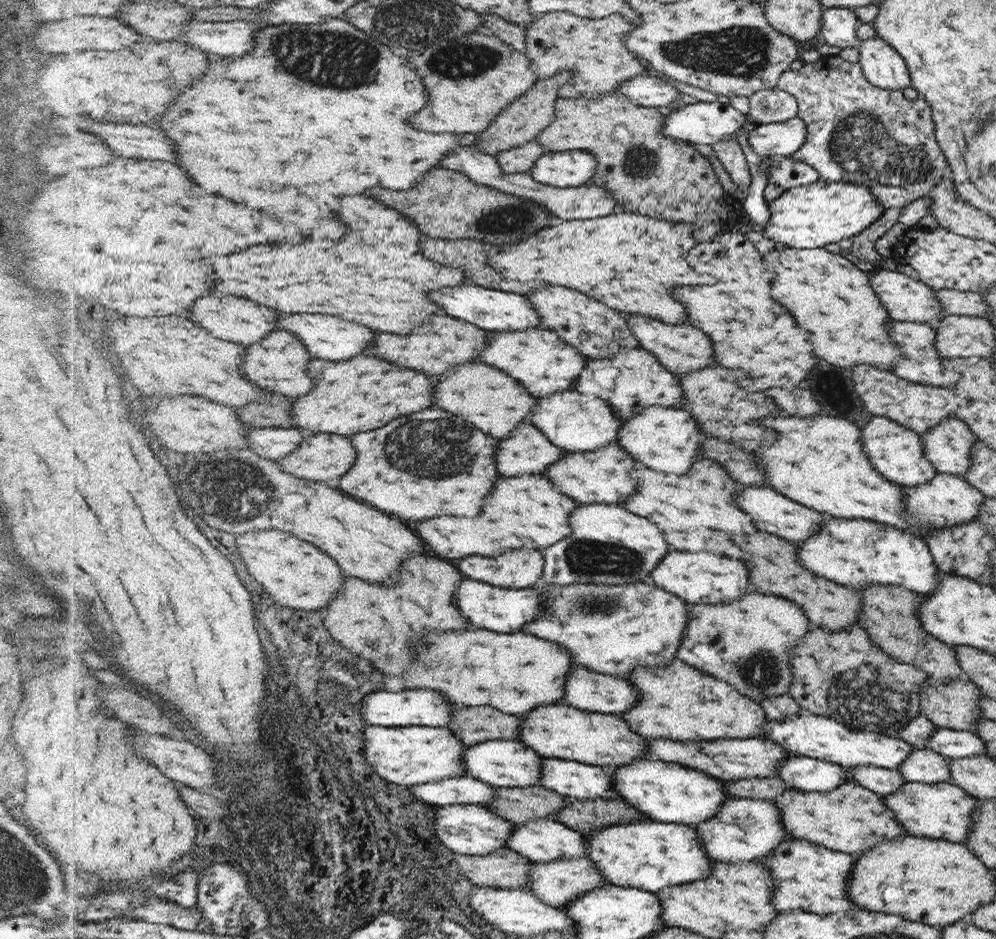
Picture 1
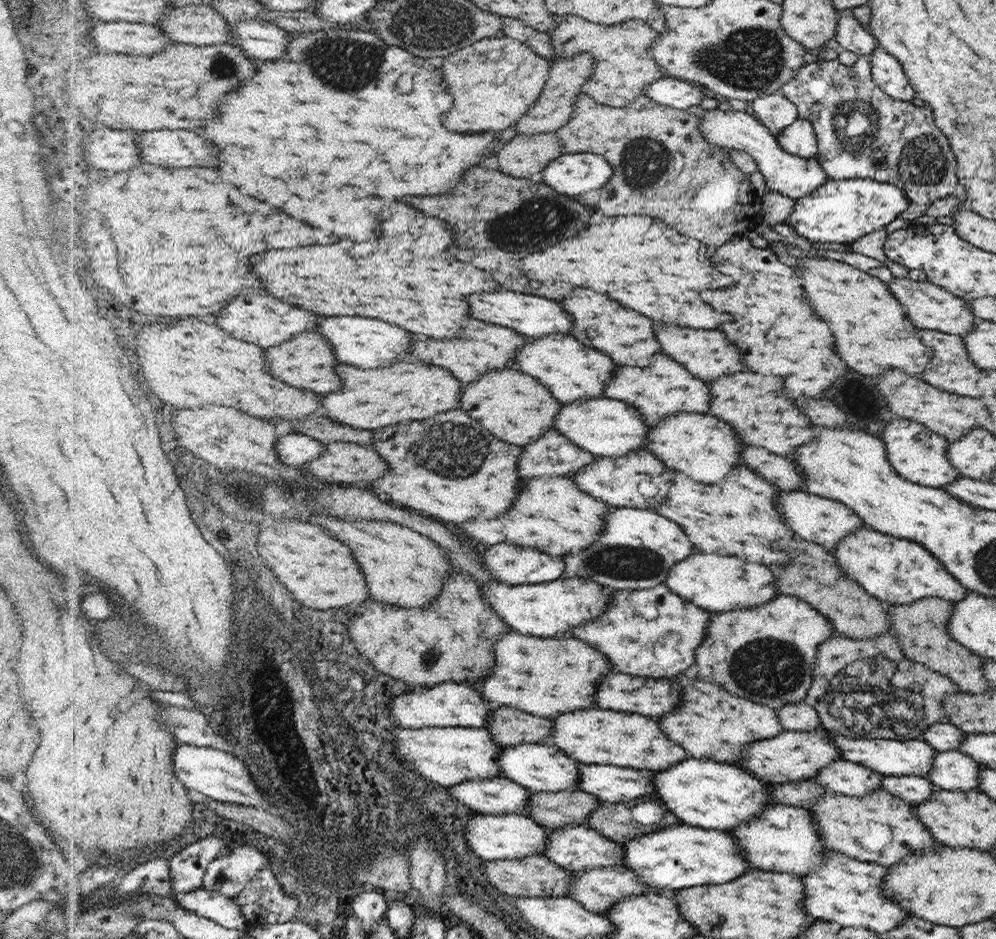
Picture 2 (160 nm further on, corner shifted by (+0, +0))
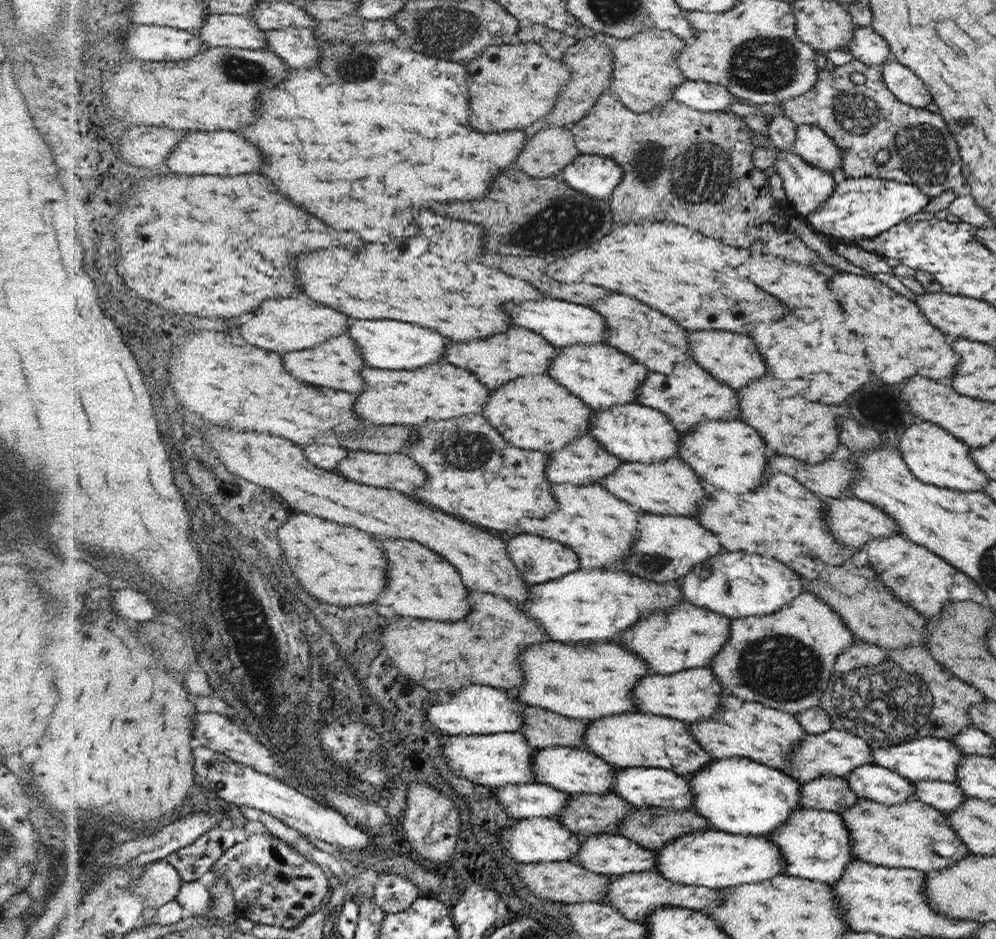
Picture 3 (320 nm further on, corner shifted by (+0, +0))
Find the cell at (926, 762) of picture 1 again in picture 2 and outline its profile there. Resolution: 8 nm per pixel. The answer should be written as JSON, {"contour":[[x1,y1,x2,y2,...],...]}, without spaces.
{"contour":[[960,751,937,752,932,763,933,769,926,777,936,787,944,790,979,790,979,762]]}

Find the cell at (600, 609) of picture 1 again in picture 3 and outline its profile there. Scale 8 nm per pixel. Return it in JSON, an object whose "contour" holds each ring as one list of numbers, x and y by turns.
{"contour":[[683,601,668,611,650,613,625,630,615,642,630,648,652,668,652,674,676,674,688,669,708,667,731,638,731,619,715,611]]}

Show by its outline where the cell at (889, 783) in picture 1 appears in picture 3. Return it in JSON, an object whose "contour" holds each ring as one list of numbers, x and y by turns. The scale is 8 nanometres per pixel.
{"contour":[[916,780,914,798,936,807,944,813,952,812,965,799,964,791,956,784,936,780]]}

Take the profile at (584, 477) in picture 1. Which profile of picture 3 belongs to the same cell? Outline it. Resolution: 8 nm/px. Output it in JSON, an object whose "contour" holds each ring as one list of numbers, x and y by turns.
{"contour":[[667,458,662,462,640,463,623,461,614,473,608,474,598,484,611,491,616,498,638,505,650,514,678,514,693,516,698,506,708,500,703,481,696,471,680,458]]}

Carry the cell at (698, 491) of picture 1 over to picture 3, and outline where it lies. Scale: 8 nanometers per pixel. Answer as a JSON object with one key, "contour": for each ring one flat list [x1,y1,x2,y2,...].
{"contour":[[774,469,768,471,765,481,757,486,756,490,724,492,721,487,714,488,714,484,703,481,703,486,710,494,710,502,702,504,697,514,700,524,704,530,712,530,712,534,718,536,719,542,723,546,724,552,740,552,746,554,763,555,764,558,778,559,779,562,791,567,803,579,818,579,816,567,820,563,824,564,846,564,854,562,856,566,866,566,870,564,870,555,860,552,860,549,846,548,836,542,832,532,828,530,829,524,825,519,825,501,828,498,814,494,811,490,796,480,793,476,780,473]]}

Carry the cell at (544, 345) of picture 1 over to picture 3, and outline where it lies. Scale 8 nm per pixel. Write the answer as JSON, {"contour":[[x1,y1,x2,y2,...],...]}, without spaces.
{"contour":[[604,343,590,346,571,345,558,350,559,353,548,368,548,375,588,403,594,411,614,405,636,403,639,388,651,373,647,366,637,363,631,355]]}

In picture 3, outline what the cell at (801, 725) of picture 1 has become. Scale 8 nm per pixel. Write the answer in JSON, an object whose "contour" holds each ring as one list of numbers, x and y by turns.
{"contour":[[924,737,907,742,906,745,872,748,871,755,875,759,873,764,889,768,908,780,936,780,950,783,957,780,957,766,965,758,963,750,960,750,951,739,934,737]]}

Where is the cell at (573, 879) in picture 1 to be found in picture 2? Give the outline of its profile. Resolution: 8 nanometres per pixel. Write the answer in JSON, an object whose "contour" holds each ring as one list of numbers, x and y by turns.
{"contour":[[622,865,607,866,606,868,592,868,590,870,569,870,571,874,571,889,569,896,572,900,580,902,587,911,595,912,602,915,615,905,621,898,632,896,634,894,648,894,655,892,656,894,666,895,668,898,674,899,679,890,662,890,648,885,638,878,637,874,628,867]]}

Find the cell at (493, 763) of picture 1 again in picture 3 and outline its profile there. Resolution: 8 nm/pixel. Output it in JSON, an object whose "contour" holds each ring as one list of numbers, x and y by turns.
{"contour":[[552,746,536,749,535,756,531,757,531,769,538,783,556,787,564,792,606,794,613,790,615,771,618,768,585,748]]}

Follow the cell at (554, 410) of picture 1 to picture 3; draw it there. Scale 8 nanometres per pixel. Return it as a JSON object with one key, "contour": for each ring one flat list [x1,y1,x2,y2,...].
{"contour":[[638,403,614,405,610,408,596,410,589,422,589,432,602,446,613,455,628,462,652,463,662,462,667,458,679,458,681,432,676,430,668,415,662,414,649,406]]}

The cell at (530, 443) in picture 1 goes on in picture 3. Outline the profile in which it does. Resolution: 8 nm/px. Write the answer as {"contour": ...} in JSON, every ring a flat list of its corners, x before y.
{"contour":[[590,433,549,455,552,460,548,464,548,480,554,484,570,482,574,486,598,484,624,461,606,450]]}

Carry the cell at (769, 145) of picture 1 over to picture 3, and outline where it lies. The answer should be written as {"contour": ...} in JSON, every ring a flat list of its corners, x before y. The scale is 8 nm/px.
{"contour":[[797,126,795,153,837,179,843,176,843,150,818,126]]}

